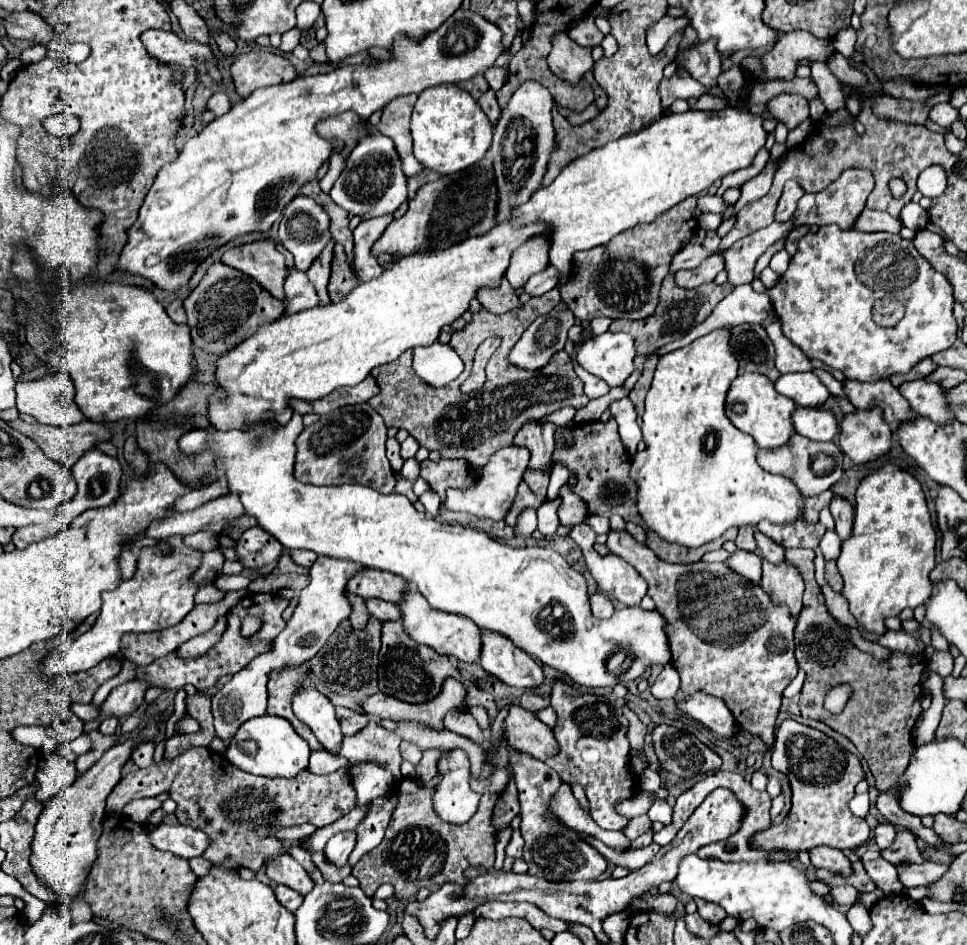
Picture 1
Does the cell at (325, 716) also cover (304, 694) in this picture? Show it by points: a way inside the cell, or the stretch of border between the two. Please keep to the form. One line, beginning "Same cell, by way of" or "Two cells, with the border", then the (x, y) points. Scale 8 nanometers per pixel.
Same cell, by way of (318, 717)

